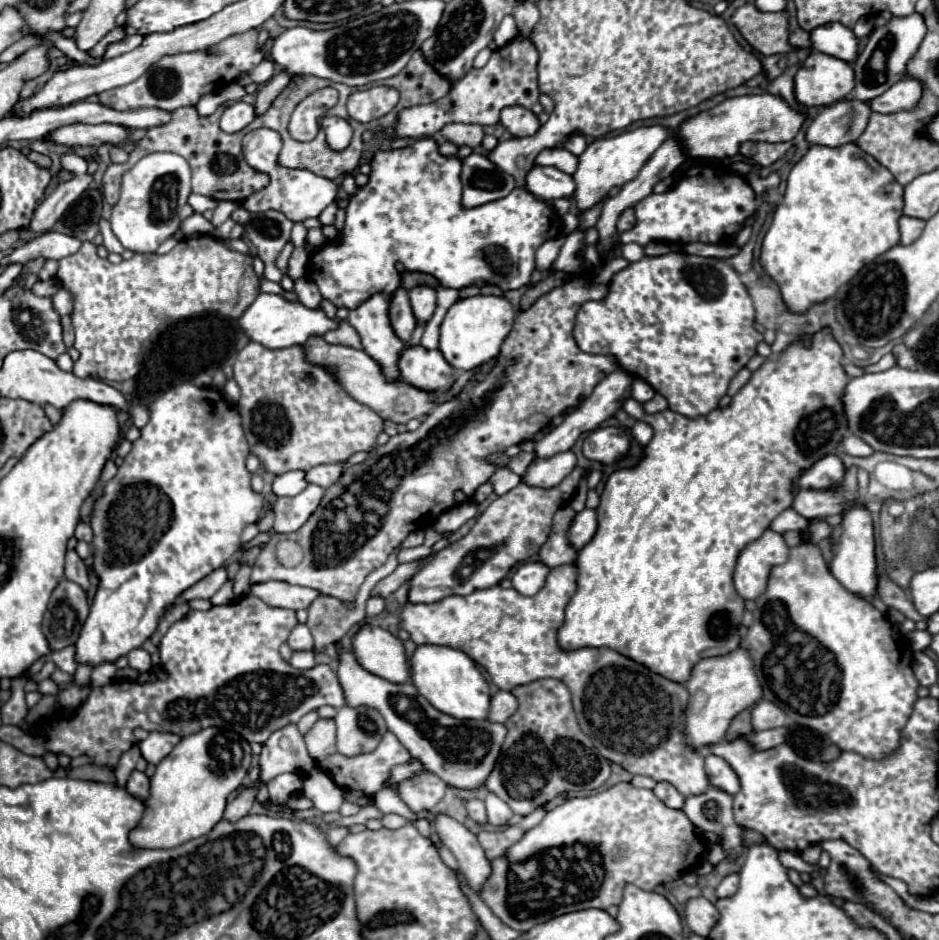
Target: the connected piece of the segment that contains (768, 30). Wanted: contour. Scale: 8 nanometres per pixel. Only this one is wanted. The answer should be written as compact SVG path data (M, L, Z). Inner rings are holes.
M745 3L733 13L731 21L747 39L747 43L759 53L789 53L789 21L783 11L763 13L755 9L755 3Z

